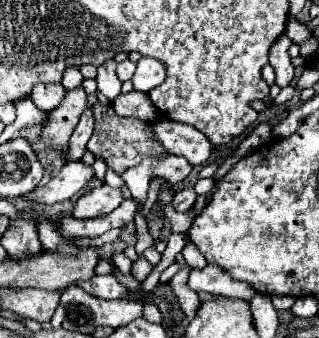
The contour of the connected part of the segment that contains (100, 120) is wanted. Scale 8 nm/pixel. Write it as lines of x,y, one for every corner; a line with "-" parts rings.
99,102
93,106
93,114
95,114
95,132
93,132
91,144
87,148
95,156
103,156
107,166
111,166
117,174
139,164
145,156
165,154
161,144
157,144
157,140
153,140
149,122
143,122
137,118
119,118
109,104
99,104

